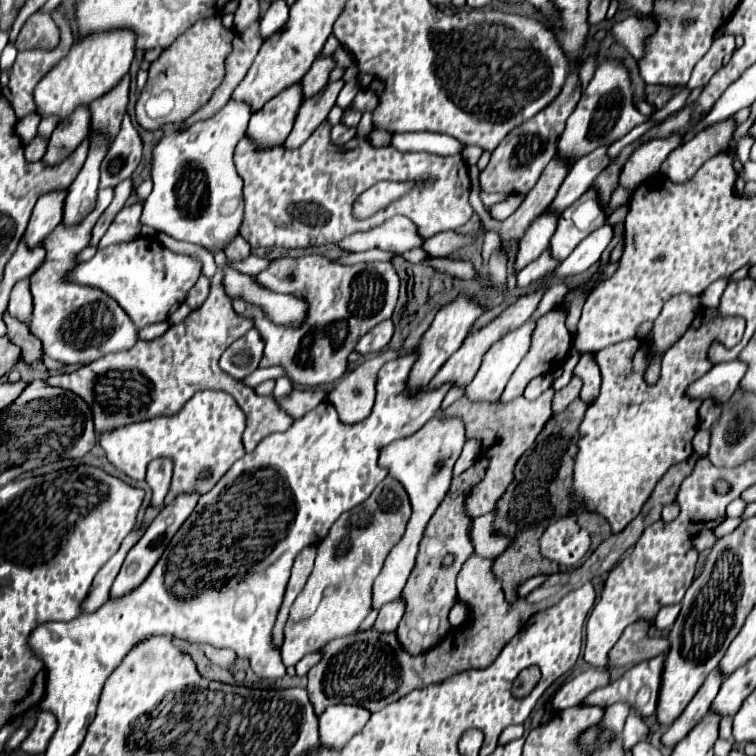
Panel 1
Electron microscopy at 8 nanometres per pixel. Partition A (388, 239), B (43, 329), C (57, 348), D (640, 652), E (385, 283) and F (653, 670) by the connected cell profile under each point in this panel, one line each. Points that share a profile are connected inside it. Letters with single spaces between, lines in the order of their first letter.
A
B C
D
E
F

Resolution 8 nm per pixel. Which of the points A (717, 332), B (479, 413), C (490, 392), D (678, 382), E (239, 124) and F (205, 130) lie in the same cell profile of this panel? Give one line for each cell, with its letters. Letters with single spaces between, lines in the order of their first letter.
A D
B
C
E F

